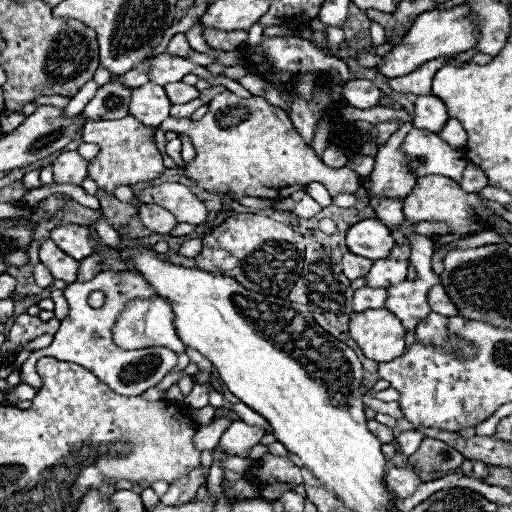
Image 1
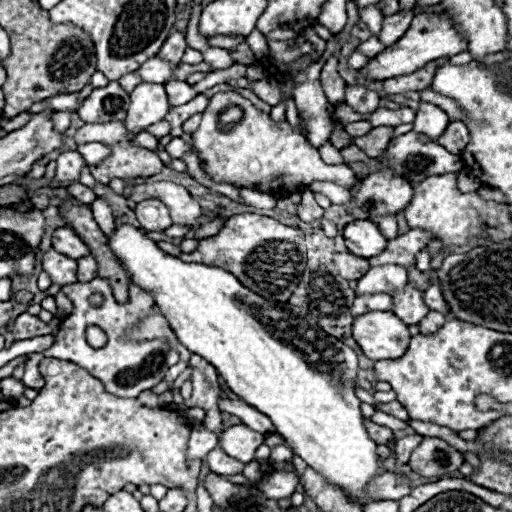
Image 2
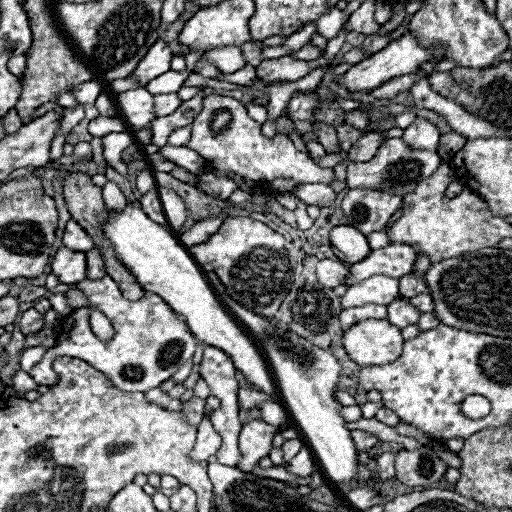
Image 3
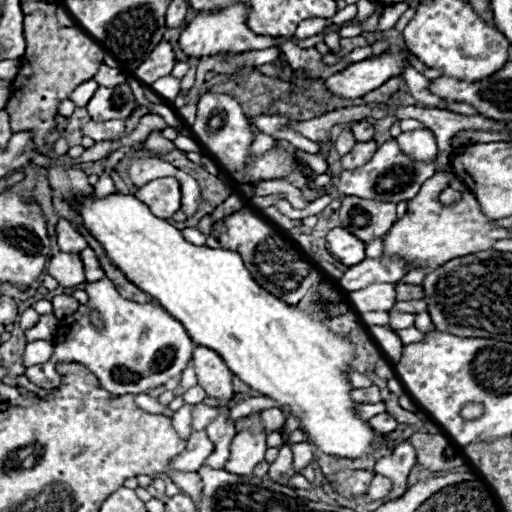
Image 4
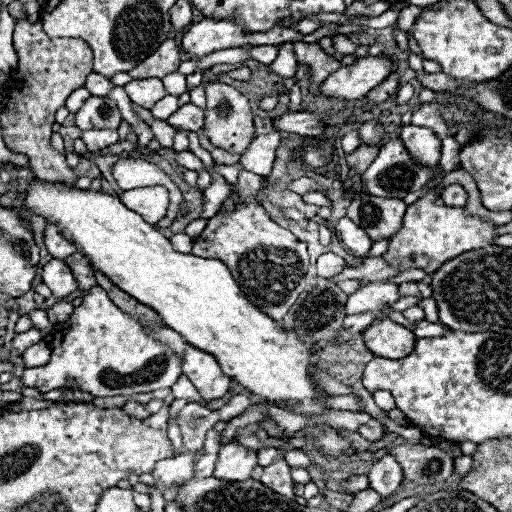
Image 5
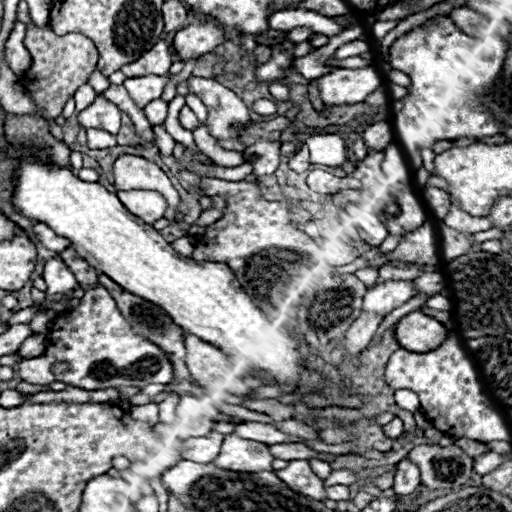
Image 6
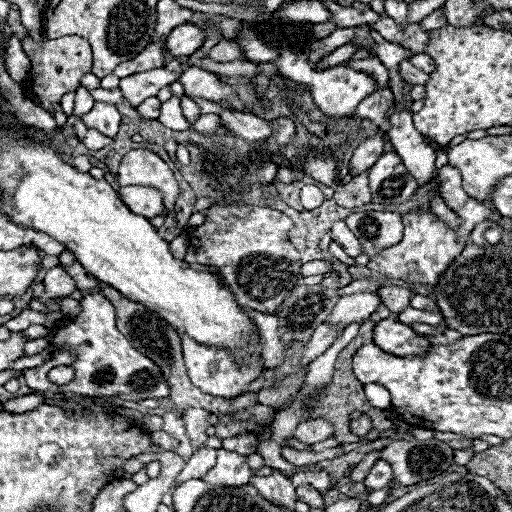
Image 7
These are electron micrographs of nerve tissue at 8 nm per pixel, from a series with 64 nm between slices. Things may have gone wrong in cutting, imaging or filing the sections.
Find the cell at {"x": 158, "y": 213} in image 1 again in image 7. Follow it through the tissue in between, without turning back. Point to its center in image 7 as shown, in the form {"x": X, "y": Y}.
{"x": 146, "y": 201}

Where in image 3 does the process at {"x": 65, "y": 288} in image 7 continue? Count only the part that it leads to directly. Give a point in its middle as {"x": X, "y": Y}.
{"x": 71, "y": 273}

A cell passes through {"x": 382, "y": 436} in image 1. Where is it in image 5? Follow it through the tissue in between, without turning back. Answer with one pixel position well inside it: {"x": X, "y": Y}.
{"x": 372, "y": 431}

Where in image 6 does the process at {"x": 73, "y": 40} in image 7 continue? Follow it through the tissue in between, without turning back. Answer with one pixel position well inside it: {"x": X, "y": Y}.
{"x": 60, "y": 65}

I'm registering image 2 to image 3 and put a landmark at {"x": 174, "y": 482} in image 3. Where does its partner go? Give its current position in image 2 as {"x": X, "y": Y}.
{"x": 163, "y": 489}

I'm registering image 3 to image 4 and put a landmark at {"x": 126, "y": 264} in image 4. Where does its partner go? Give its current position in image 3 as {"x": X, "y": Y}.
{"x": 127, "y": 265}

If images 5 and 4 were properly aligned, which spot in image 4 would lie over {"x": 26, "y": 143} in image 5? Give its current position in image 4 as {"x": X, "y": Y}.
{"x": 33, "y": 137}

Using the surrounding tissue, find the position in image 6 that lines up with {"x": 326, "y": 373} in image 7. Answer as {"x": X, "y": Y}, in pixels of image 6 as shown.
{"x": 355, "y": 379}

